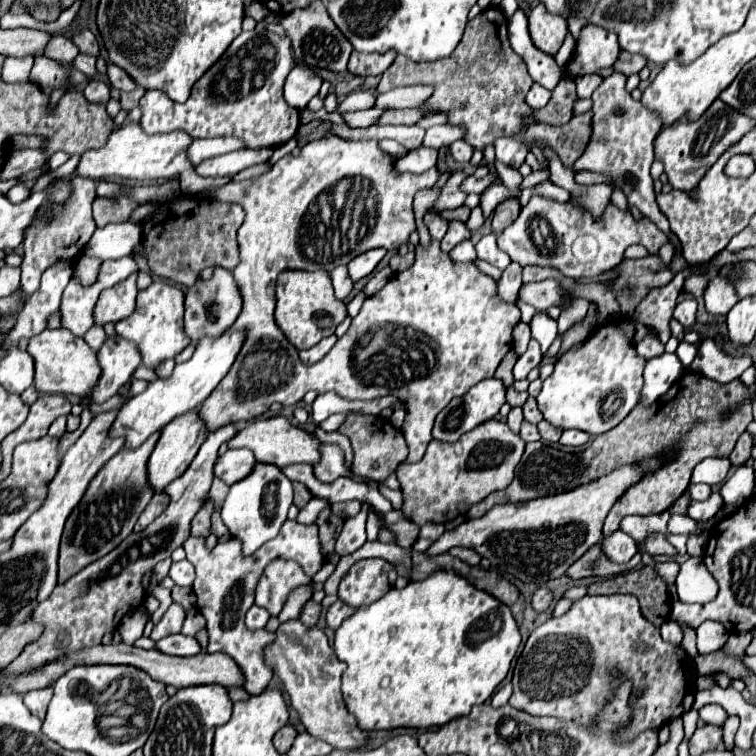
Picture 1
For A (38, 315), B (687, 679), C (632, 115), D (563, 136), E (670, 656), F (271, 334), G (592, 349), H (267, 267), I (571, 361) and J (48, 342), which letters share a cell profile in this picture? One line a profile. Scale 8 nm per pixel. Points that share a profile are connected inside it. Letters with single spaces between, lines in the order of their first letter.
A
B E
C
D
F H
G I
J

